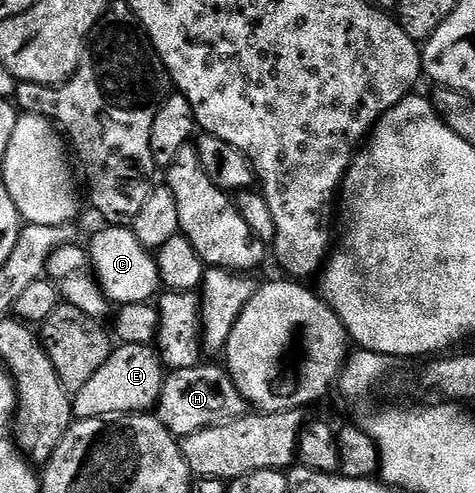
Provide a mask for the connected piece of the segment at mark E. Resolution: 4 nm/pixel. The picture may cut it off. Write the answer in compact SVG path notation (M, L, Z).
M120 344L111 356L90 376L82 389L75 391L72 412L77 419L111 418L114 414L147 414L155 411L164 387L166 367L152 346Z

